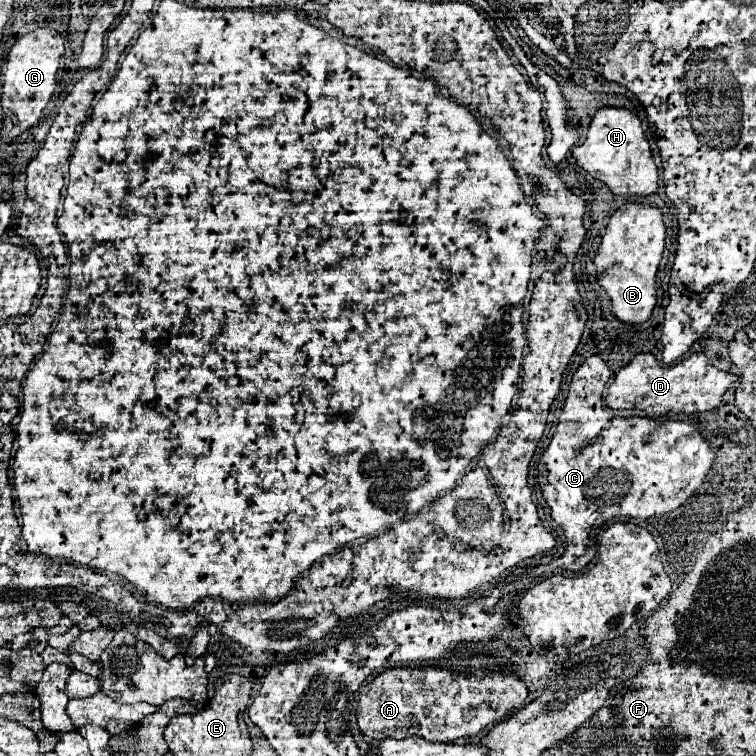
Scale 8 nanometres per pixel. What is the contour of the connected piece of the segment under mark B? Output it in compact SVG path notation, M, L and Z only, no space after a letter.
M625 202L611 216L601 246L595 254L595 268L601 286L611 300L611 312L627 324L645 322L655 308L657 268L665 250L665 222L661 208L641 202Z

